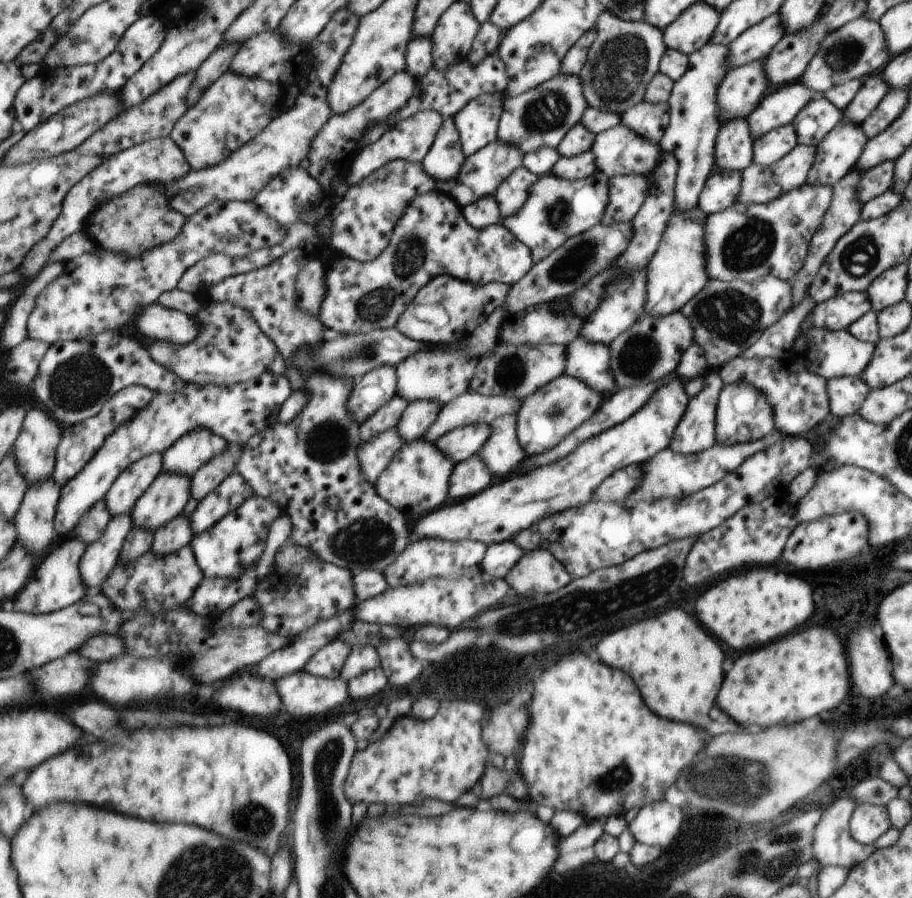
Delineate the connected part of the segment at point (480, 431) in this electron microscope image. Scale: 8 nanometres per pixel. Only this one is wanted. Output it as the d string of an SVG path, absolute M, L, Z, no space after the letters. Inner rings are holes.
M475 422L446 432L441 439L435 440L432 444L457 464L471 454L478 454L481 445L489 436L489 431L489 425L485 422Z

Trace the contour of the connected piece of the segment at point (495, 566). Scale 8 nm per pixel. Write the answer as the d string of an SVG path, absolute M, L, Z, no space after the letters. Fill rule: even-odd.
M503 541L486 546L485 558L481 564L482 571L486 572L487 576L503 579L523 552L515 541Z

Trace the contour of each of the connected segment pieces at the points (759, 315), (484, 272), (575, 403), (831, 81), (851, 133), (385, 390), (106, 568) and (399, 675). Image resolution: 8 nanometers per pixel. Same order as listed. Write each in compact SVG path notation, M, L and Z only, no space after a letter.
M765 275L753 282L739 279L727 281L708 279L705 286L690 298L680 311L694 329L694 342L705 353L710 370L717 371L761 336L761 332L790 310L791 285L779 277Z
M434 189L415 195L399 216L385 250L370 261L357 261L339 254L329 257L325 284L326 298L319 312L322 324L333 334L365 334L366 332L388 329L395 326L402 312L409 306L421 287L425 287L434 276L447 274L471 284L503 282L512 285L529 274L533 268L533 254L526 244L511 236L507 227L500 222L487 228L475 228L462 215L461 207L453 198Z
M558 375L545 386L534 391L533 395L522 399L516 414L515 434L517 442L526 456L536 456L559 444L573 432L602 403L603 394L591 390L587 384L575 376Z
M859 17L825 34L799 81L820 96L821 92L829 90L835 84L863 80L871 74L880 72L889 59L889 50L887 50L885 36L878 20Z
M841 120L816 144L817 154L805 183L821 186L837 183L854 168L867 140L859 124Z
M379 366L363 374L354 384L354 390L351 391L349 398L349 409L351 416L355 416L358 424L361 426L363 420L367 420L379 406L389 402L397 391L397 372L393 366Z
M133 510L129 514L112 516L103 538L88 545L87 552L81 560L81 572L84 582L89 586L101 588L111 570L117 566L121 549L134 528L132 512Z
M401 636L382 640L374 647L378 651L380 668L391 686L403 686L417 678L421 672L421 662L411 656L409 644Z

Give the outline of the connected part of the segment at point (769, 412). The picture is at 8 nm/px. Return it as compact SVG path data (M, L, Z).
M726 384L719 401L719 444L735 446L761 440L774 430L774 409L767 404L767 397L750 384Z

